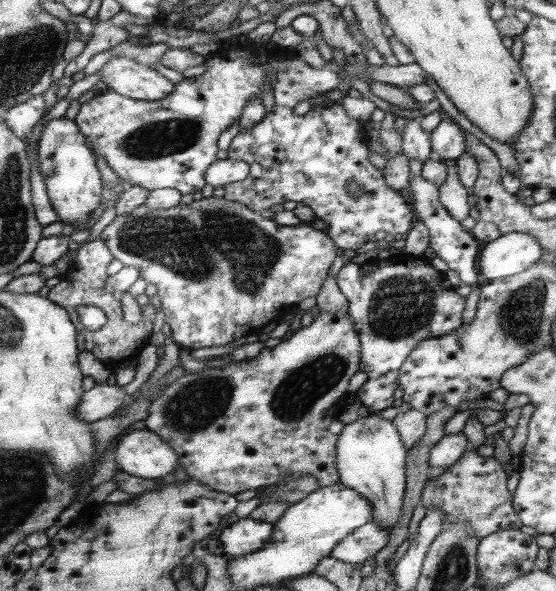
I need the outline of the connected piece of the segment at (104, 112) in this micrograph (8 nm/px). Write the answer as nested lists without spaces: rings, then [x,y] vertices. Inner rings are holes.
[[[249,43],[247,46],[240,46],[239,48],[225,47],[221,54],[218,54],[217,56],[204,61],[203,65],[207,66],[207,71],[205,71],[205,73],[194,77],[185,77],[178,84],[176,84],[174,92],[172,92],[171,95],[167,95],[166,98],[162,98],[161,100],[157,101],[135,100],[132,97],[126,97],[123,96],[122,93],[108,89],[108,91],[101,93],[99,96],[93,97],[85,103],[81,103],[79,114],[77,114],[74,122],[79,126],[83,136],[86,136],[86,142],[88,144],[90,143],[90,146],[92,146],[92,151],[95,154],[101,154],[101,156],[105,158],[107,166],[109,166],[113,172],[118,174],[118,178],[126,180],[130,186],[141,186],[141,188],[146,188],[149,191],[174,188],[175,190],[181,192],[182,195],[194,194],[195,192],[199,192],[199,190],[205,186],[205,174],[207,170],[209,170],[211,164],[217,160],[217,156],[215,156],[215,154],[217,154],[217,138],[219,138],[219,134],[222,134],[223,131],[231,128],[231,124],[235,124],[235,120],[239,120],[239,118],[243,116],[243,109],[253,97],[259,97],[261,99],[261,86],[263,86],[264,83],[270,85],[270,78],[268,78],[266,72],[264,72],[263,64],[268,65],[271,59],[288,59],[295,56],[297,55],[294,50],[289,51],[285,50],[284,48],[279,49],[278,47],[272,48],[269,51],[266,49],[264,51],[259,51],[258,49],[258,52],[254,52],[254,47]],[[263,54],[266,56],[265,62],[260,61],[260,56]]]

